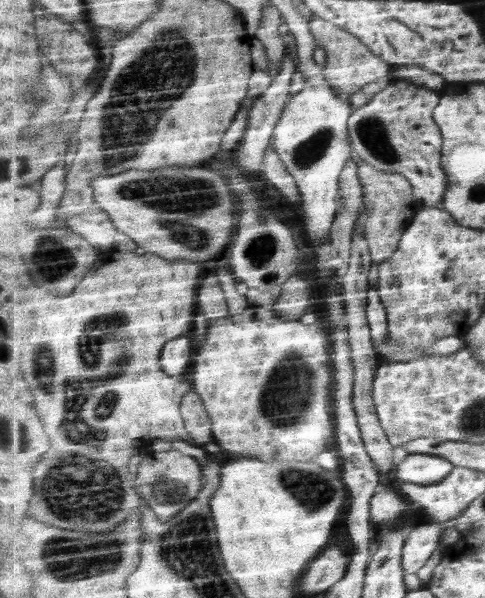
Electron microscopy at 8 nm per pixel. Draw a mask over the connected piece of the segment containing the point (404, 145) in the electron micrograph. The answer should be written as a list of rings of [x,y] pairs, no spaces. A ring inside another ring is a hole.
[[[397,80],[378,93],[365,107],[353,113],[350,121],[355,154],[375,165],[379,171],[403,173],[415,187],[415,199],[425,207],[443,207],[450,174],[443,165],[446,143],[443,131],[434,118],[442,92],[409,80]]]

